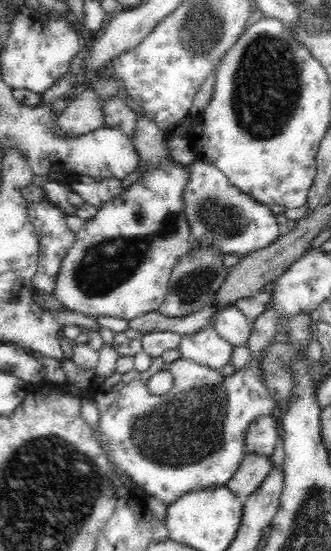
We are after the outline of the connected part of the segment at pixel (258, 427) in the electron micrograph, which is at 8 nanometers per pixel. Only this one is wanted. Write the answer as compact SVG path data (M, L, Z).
M272 414L257 416L245 430L245 448L247 453L271 457L279 438L277 418Z

